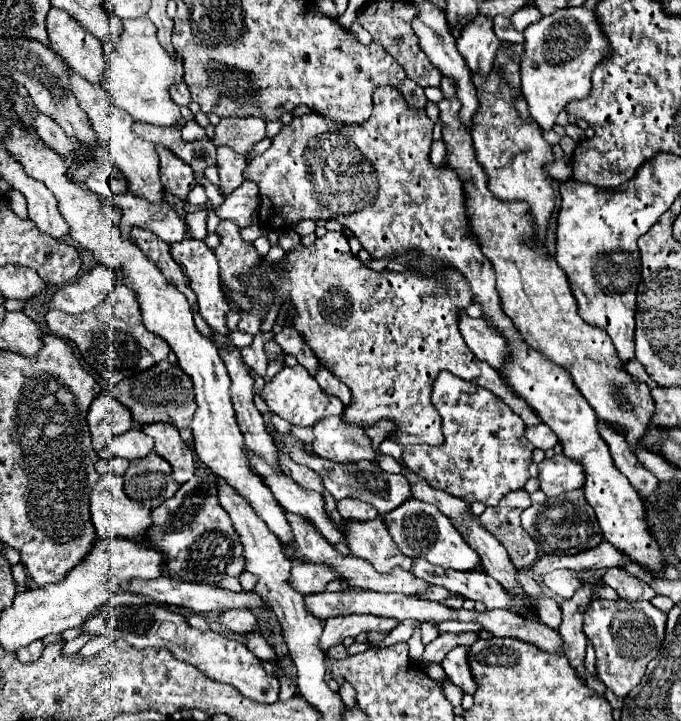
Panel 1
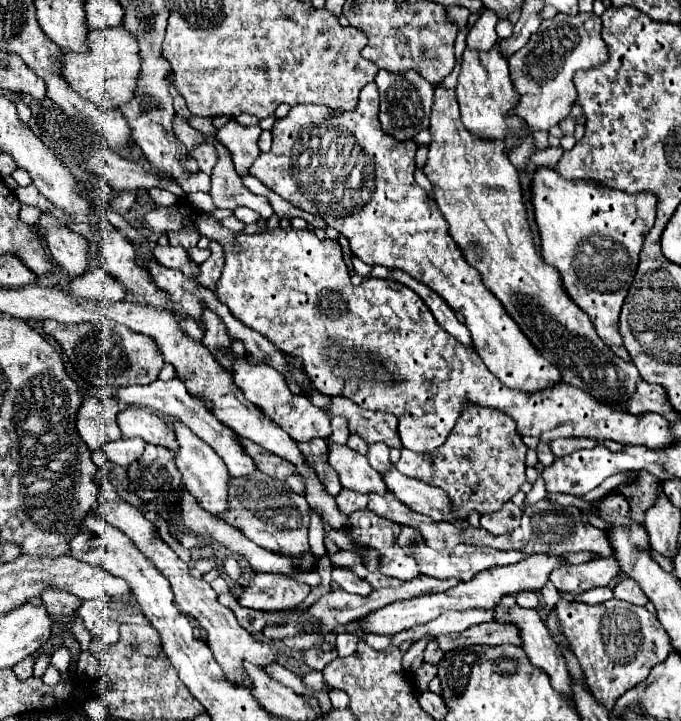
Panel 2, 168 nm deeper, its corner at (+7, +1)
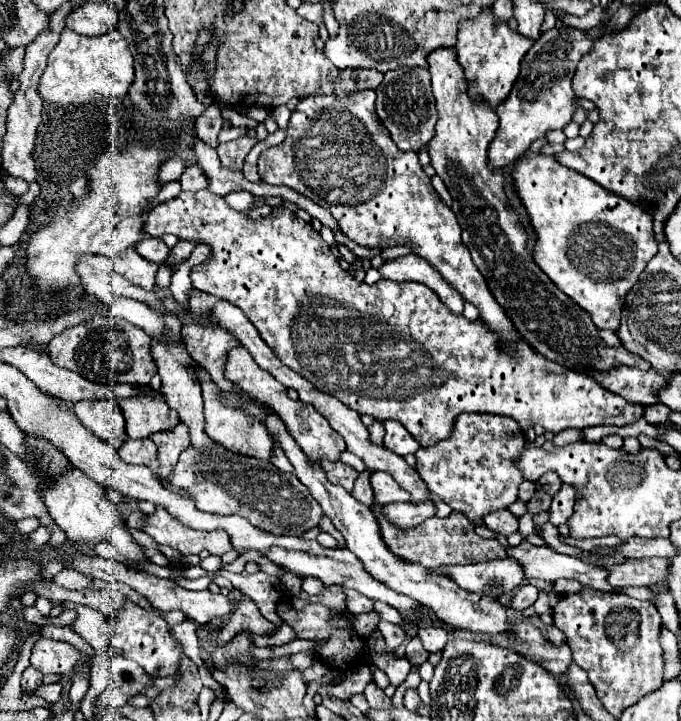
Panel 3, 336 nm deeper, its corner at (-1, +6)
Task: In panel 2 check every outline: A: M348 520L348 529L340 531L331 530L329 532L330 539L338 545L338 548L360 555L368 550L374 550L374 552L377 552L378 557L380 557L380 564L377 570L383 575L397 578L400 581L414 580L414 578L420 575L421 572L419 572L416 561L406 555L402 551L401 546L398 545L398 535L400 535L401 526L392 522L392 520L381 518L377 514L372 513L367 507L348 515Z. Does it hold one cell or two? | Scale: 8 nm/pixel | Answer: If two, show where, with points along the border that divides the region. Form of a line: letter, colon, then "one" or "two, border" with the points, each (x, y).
A: one

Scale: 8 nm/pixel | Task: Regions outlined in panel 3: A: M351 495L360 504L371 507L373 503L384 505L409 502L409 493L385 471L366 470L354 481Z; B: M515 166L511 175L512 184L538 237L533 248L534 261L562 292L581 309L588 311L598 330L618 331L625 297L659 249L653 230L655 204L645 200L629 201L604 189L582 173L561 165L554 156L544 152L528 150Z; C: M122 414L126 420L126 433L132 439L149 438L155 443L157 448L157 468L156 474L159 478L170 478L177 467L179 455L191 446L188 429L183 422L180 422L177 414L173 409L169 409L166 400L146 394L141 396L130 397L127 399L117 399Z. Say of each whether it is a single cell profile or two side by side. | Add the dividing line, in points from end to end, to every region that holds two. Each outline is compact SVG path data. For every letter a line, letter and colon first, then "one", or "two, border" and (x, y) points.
A: two, border (371, 470), (368, 473), (368, 484), (371, 487), (372, 500), (374, 502)
B: one
C: two, border (180, 422), (166, 431), (153, 432), (149, 437)

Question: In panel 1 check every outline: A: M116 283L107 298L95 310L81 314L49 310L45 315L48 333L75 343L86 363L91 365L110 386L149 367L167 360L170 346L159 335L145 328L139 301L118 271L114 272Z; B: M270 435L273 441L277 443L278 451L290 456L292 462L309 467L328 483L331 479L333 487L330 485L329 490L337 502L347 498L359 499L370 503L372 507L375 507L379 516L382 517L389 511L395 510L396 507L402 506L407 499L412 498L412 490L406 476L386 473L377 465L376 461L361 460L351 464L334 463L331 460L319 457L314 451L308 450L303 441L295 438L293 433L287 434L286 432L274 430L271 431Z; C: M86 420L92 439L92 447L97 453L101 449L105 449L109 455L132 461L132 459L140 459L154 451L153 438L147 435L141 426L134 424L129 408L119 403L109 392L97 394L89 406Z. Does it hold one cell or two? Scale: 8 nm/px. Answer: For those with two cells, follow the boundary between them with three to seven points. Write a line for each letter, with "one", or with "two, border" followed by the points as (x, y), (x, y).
A: one
B: one
C: two, border (134, 424), (130, 429), (112, 437), (104, 448)

